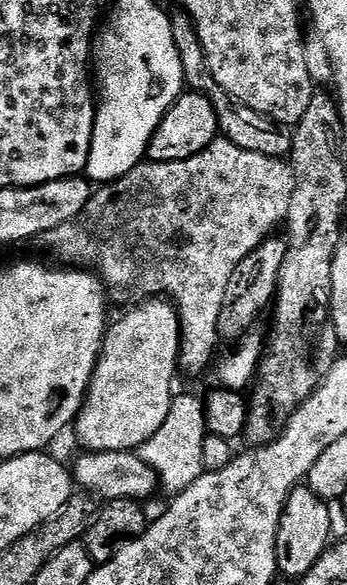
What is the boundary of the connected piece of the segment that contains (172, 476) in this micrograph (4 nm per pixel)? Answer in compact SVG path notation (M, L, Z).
M175 393L170 403L168 420L160 424L154 435L139 446L136 453L144 464L155 471L161 489L167 490L170 496L177 496L187 490L204 472L204 440L208 436L206 428L206 408L201 397L194 394Z

